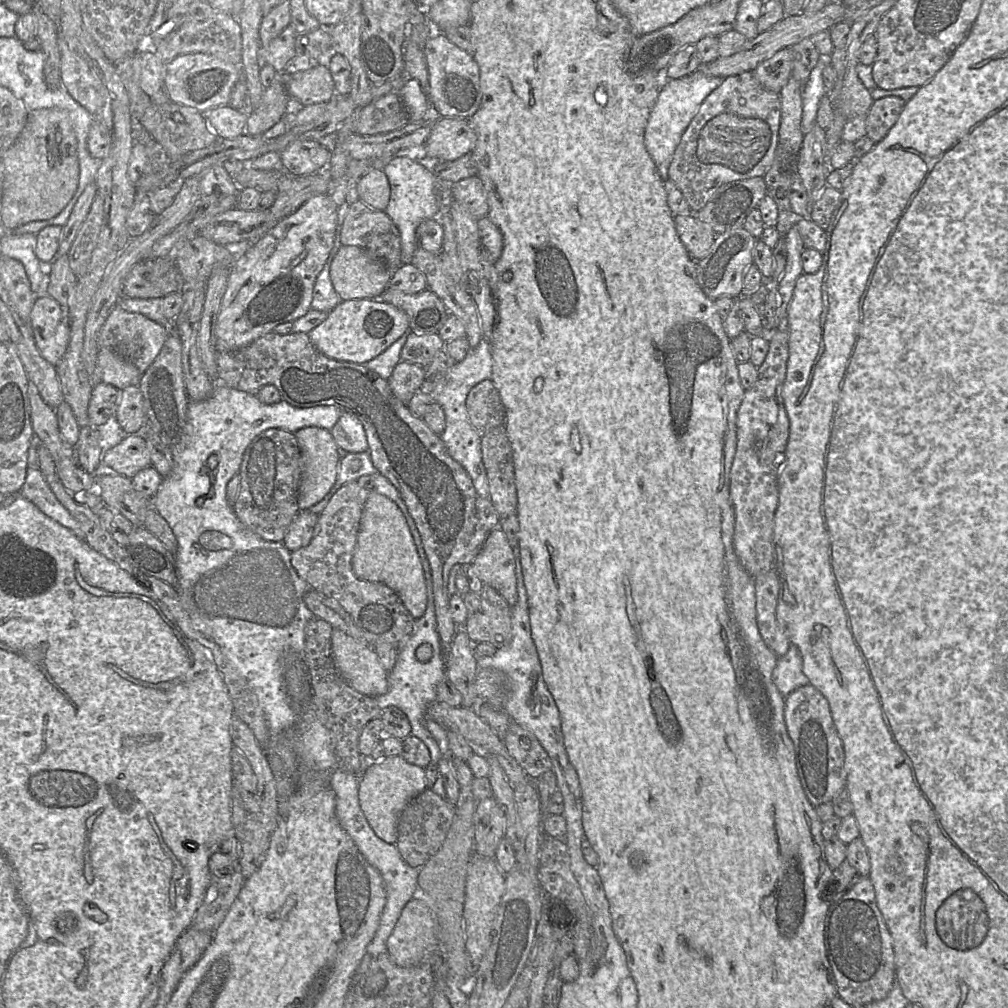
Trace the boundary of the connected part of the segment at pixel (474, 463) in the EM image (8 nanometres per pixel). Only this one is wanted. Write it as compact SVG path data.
M482 337L479 344L470 348L465 358L456 362L442 375L427 377L419 391L429 394L441 406L445 414L445 429L440 434L449 455L456 460L469 474L480 497L489 497L489 483L482 461L481 437L472 427L466 409L466 398L469 391L479 382L491 379L493 359L490 342Z

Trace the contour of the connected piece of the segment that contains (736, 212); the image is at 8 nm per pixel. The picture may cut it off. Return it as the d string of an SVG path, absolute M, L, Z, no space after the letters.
M753 177L738 180L722 185L711 200L697 213L696 217L708 224L716 234L724 233L730 229L743 227L748 214L758 209L760 202L767 195L764 177Z

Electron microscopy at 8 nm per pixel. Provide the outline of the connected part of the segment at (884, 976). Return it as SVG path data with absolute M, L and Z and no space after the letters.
M858 875L840 897L828 902L824 945L838 996L852 1006L865 1006L887 997L896 981L893 939L876 902L868 876Z

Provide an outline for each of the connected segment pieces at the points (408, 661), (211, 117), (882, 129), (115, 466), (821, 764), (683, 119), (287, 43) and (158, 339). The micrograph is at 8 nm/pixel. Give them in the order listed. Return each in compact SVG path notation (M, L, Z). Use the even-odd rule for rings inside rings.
M378 472L374 475L373 491L391 499L402 511L422 562L428 597L425 613L420 618L415 619L412 634L406 640L401 642L398 648L395 665L388 673L388 691L383 695L375 697L375 699L381 710L394 706L399 708L408 717L411 725L410 735L417 737L426 745L430 752L431 762L436 766L439 760L443 757L443 754L438 743L426 727L426 722L428 720L427 710L431 703L437 701L437 687L441 681L446 678L446 661L445 655L442 651L440 638L436 630L435 599L431 567L423 547L420 533L398 490L385 476ZM423 643L429 643L433 649L433 655L427 662L421 662L416 657L416 650Z
M229 105L205 110L202 114L218 137L234 138L245 133L247 114Z
M896 96L875 100L865 117L866 136L875 144L883 140L898 120L905 103Z
M138 434L125 435L119 444L103 452L101 460L114 473L130 479L151 465L145 438Z
M811 684L785 696L784 718L796 754L796 766L804 793L816 807L846 789L845 751L836 731L827 699Z
M696 70L685 77L663 82L644 133L646 150L653 159L663 181L669 179L668 169L684 131L696 115L702 102L722 84L722 81L723 79L720 77L707 76L701 70Z
M289 24L268 45L259 47L258 56L262 64L271 65L278 73L295 54L296 31Z
M113 306L98 333L98 348L108 348L124 360L135 365L143 374L159 354L169 333L167 327L146 316Z

